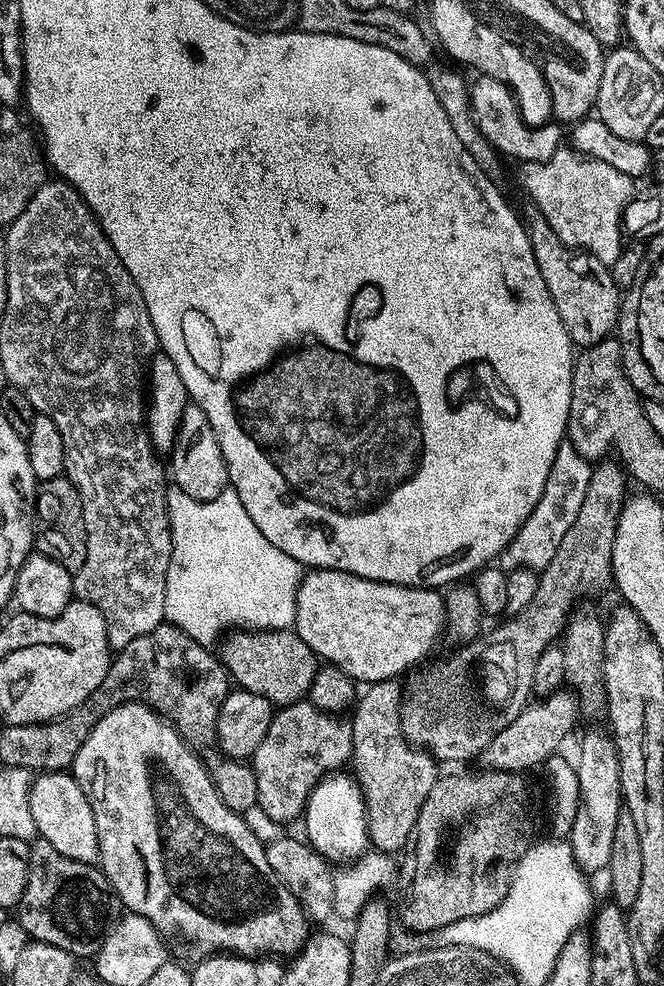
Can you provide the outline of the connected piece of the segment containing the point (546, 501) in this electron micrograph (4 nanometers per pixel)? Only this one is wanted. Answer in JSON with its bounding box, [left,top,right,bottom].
[498,438,593,573]

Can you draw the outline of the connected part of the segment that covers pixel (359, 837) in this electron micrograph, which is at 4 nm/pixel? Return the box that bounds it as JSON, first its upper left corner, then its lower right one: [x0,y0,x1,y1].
[302,774,370,862]

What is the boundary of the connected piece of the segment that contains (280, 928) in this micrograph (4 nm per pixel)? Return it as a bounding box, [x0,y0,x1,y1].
[70,702,310,962]

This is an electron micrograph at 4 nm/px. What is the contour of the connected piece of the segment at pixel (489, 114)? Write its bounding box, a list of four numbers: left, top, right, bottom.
[469,75,563,163]

